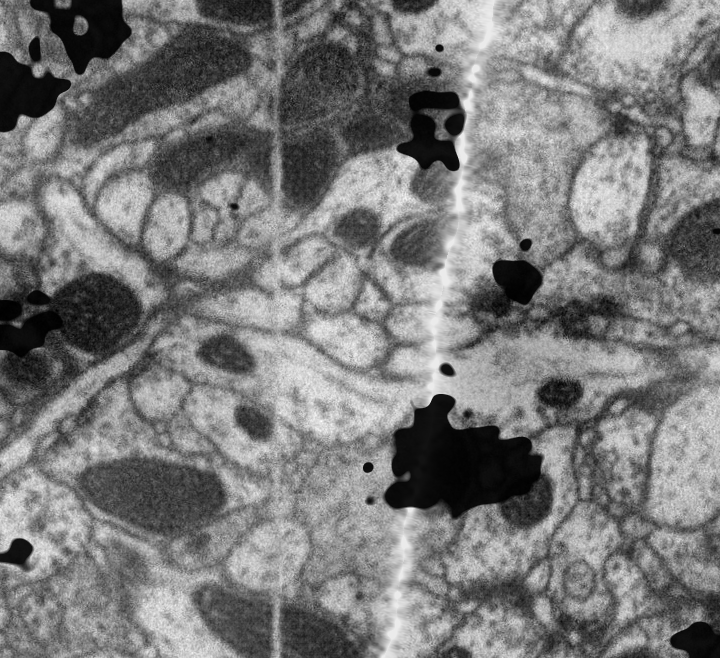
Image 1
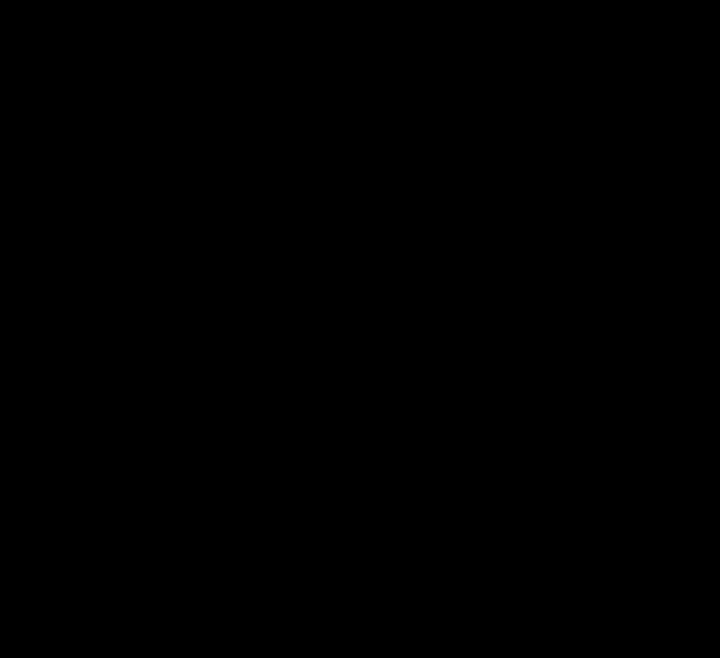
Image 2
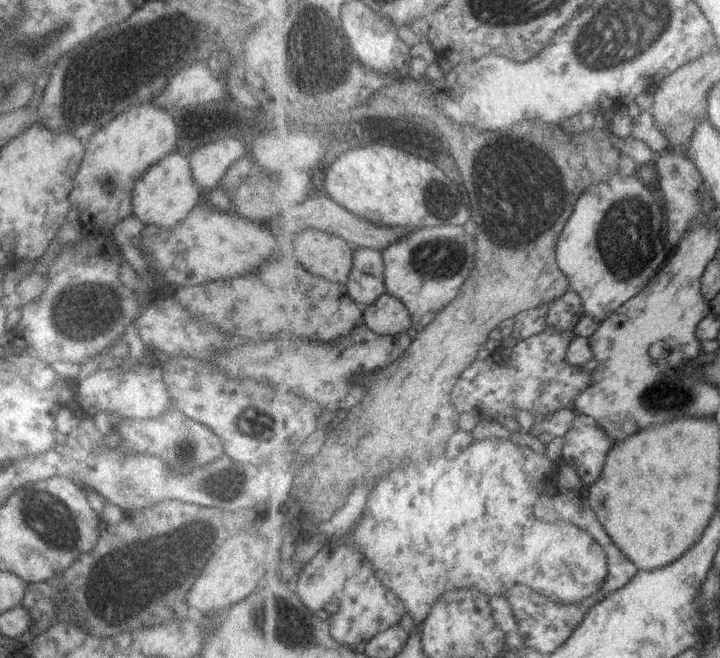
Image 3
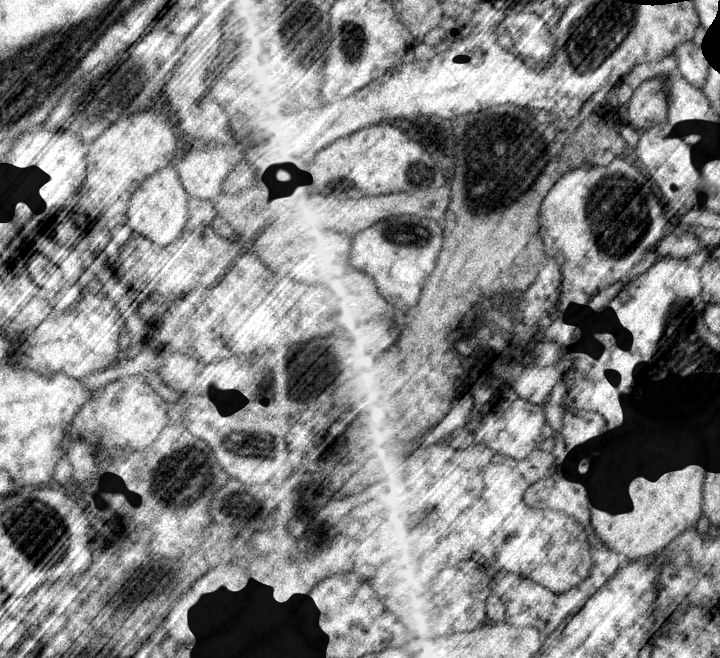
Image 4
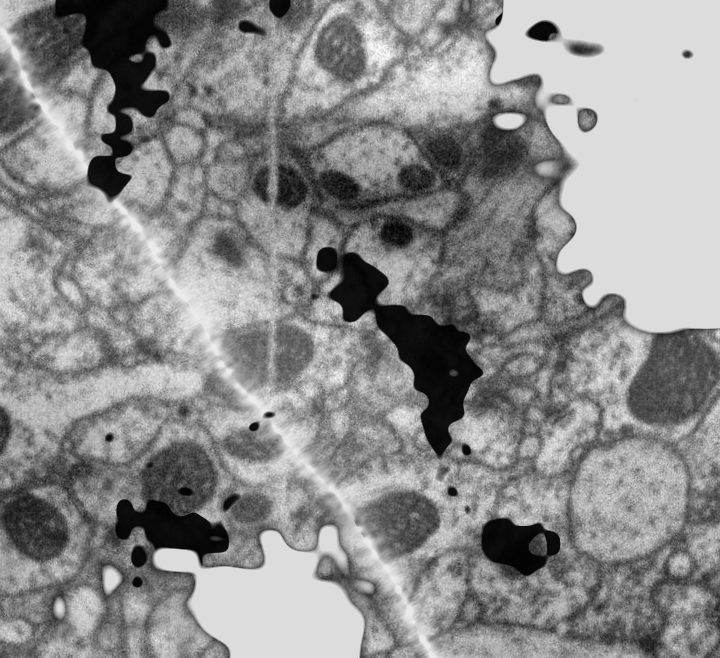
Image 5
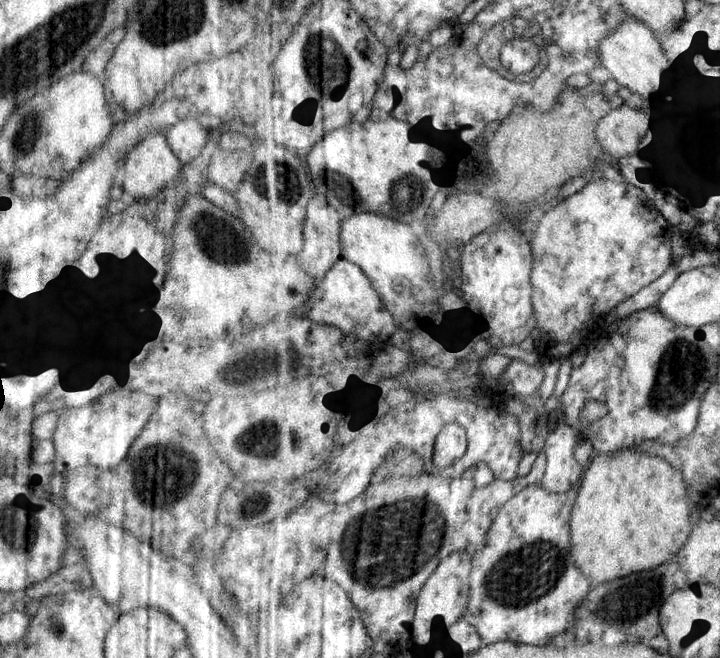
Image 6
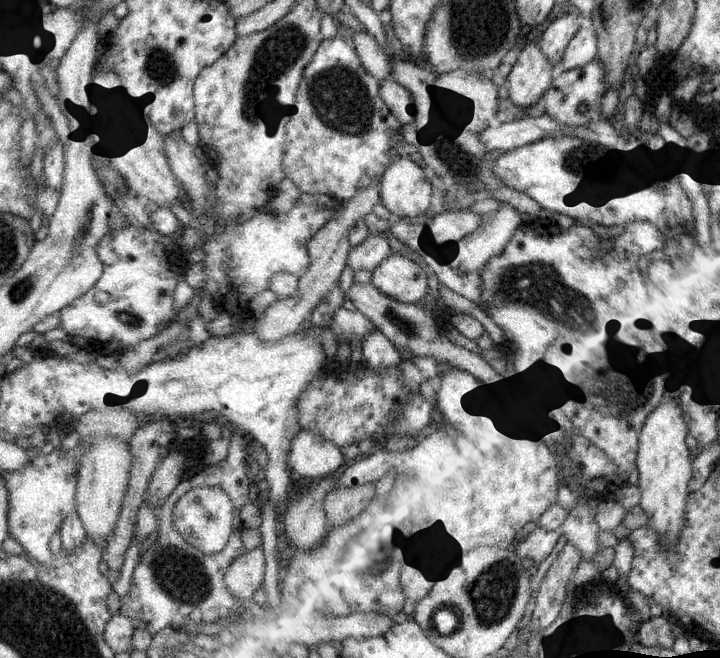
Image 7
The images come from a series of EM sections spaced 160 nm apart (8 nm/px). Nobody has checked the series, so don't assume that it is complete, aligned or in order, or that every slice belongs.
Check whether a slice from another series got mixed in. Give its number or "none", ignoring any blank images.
7

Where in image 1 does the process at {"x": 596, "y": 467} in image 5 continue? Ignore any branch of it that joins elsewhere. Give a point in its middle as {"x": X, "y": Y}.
{"x": 707, "y": 440}

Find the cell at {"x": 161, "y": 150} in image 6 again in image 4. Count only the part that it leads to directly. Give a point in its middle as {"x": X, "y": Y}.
{"x": 158, "y": 209}

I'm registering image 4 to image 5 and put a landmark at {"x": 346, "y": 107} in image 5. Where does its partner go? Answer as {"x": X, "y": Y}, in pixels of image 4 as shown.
{"x": 349, "y": 106}

